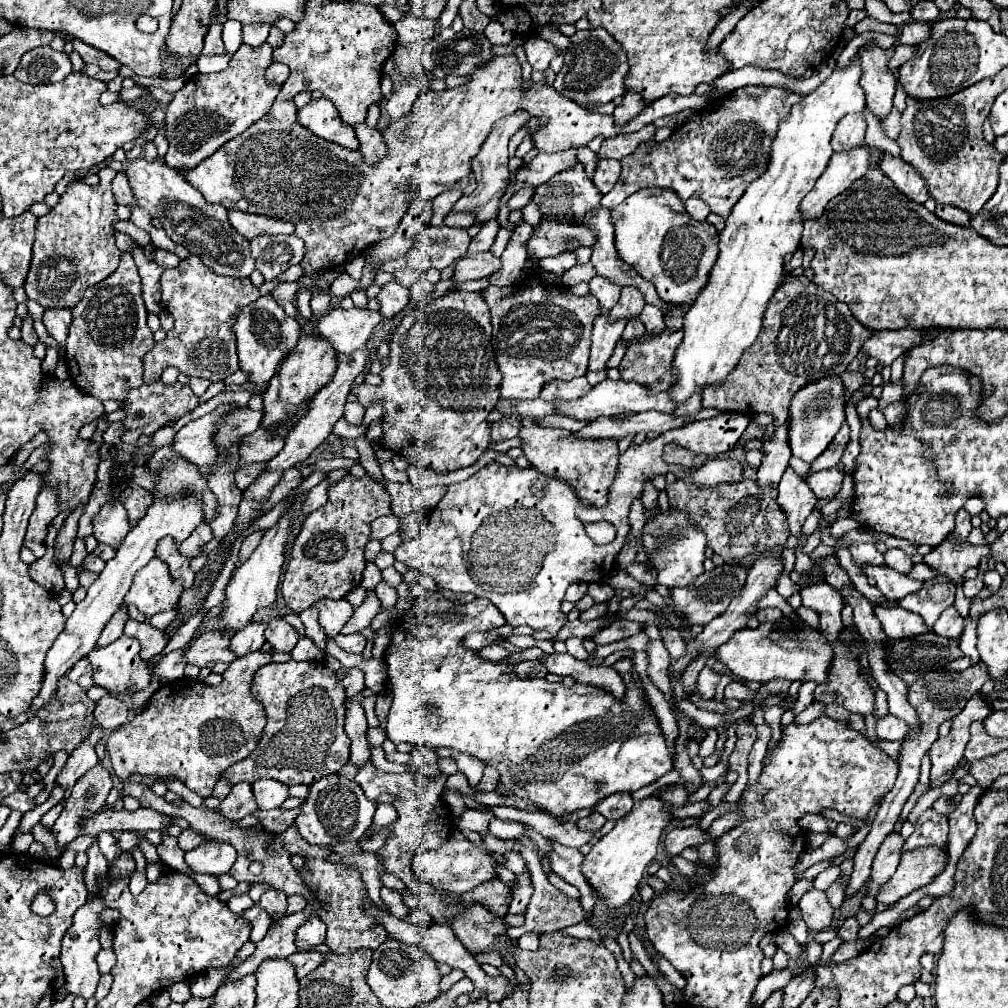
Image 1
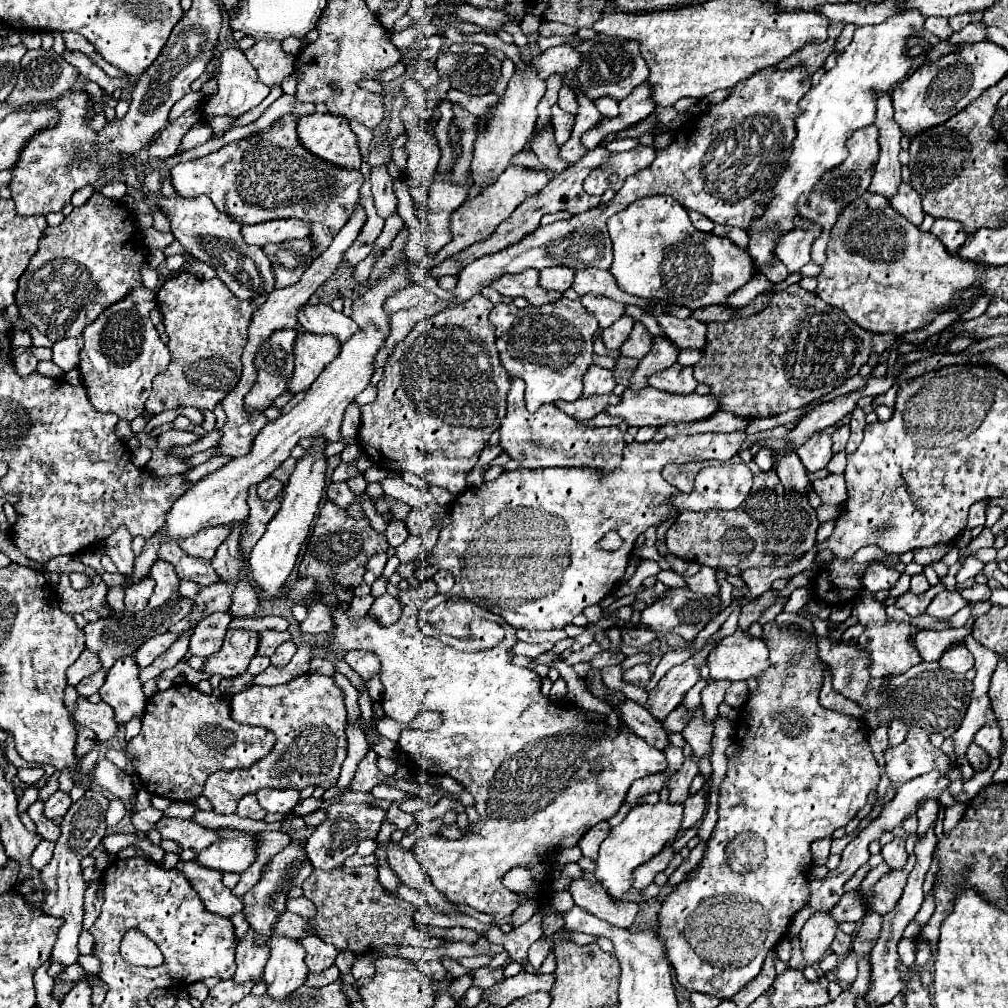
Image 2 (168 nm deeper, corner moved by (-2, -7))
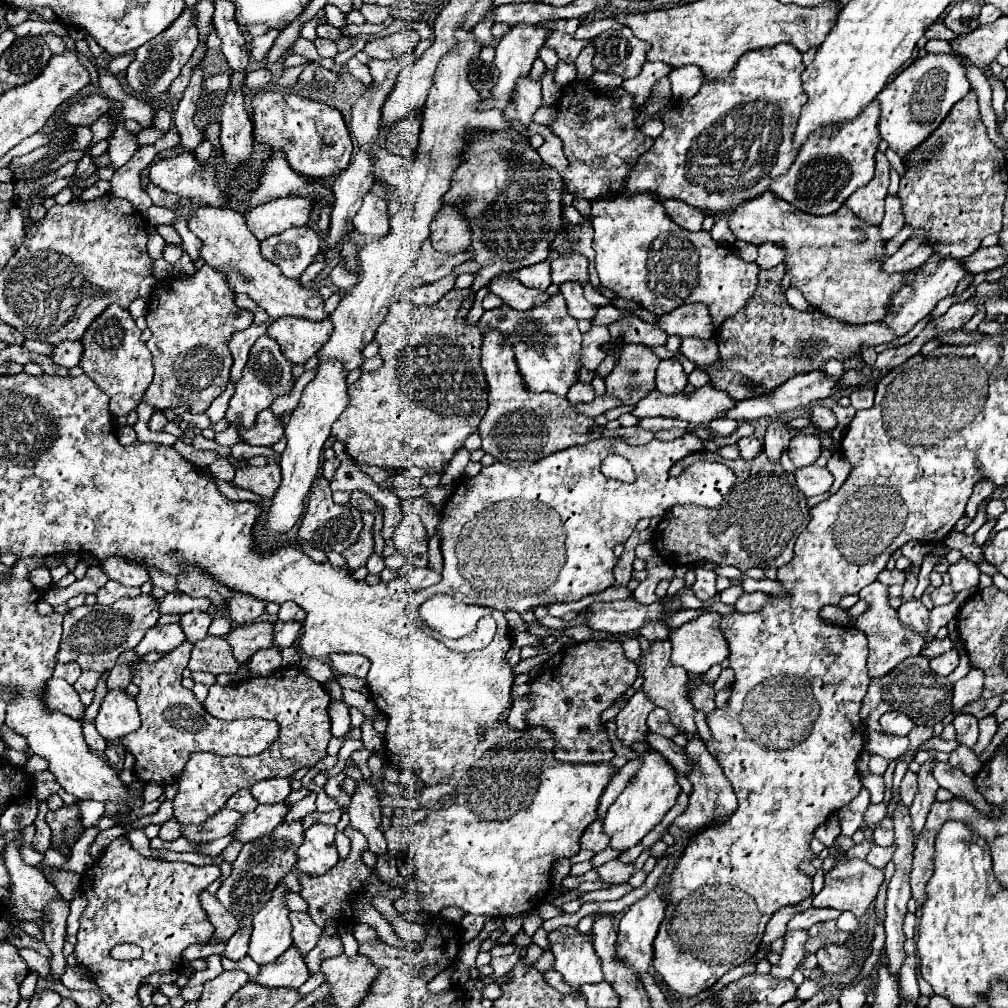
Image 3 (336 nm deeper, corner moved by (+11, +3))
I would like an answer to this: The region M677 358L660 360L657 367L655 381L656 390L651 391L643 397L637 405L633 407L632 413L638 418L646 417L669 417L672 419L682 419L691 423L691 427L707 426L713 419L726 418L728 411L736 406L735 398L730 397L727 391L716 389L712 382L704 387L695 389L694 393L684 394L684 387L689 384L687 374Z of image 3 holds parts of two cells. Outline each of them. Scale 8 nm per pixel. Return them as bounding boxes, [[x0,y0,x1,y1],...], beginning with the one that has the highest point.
[[655,357,689,395],[632,382,736,427]]

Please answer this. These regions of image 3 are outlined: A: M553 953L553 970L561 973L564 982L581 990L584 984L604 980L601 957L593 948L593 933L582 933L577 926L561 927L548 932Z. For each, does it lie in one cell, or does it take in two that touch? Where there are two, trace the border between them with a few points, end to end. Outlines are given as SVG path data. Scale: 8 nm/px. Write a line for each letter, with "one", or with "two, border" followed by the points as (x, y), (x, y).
A: one

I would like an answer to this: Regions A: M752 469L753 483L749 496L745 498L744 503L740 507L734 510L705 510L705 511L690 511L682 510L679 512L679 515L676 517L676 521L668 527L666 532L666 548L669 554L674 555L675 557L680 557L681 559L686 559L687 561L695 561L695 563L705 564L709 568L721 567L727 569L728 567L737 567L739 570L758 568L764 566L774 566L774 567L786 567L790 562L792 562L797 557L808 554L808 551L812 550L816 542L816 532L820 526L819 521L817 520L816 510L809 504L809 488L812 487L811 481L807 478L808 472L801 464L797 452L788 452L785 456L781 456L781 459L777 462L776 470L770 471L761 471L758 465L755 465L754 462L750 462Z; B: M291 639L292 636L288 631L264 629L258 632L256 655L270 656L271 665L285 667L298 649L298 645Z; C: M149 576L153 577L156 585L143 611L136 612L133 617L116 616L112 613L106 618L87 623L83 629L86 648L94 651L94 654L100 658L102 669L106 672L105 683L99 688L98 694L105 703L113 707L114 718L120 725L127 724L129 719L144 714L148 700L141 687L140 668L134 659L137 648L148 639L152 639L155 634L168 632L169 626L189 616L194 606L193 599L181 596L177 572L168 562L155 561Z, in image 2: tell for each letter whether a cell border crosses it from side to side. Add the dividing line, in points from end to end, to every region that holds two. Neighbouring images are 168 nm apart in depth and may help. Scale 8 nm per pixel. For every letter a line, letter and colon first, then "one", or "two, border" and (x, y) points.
A: two, border (776, 470), (777, 478), (786, 488), (795, 490), (806, 497)
B: two, border (290, 641), (282, 642), (270, 656)
C: two, border (133, 655), (127, 654), (118, 658), (106, 672)

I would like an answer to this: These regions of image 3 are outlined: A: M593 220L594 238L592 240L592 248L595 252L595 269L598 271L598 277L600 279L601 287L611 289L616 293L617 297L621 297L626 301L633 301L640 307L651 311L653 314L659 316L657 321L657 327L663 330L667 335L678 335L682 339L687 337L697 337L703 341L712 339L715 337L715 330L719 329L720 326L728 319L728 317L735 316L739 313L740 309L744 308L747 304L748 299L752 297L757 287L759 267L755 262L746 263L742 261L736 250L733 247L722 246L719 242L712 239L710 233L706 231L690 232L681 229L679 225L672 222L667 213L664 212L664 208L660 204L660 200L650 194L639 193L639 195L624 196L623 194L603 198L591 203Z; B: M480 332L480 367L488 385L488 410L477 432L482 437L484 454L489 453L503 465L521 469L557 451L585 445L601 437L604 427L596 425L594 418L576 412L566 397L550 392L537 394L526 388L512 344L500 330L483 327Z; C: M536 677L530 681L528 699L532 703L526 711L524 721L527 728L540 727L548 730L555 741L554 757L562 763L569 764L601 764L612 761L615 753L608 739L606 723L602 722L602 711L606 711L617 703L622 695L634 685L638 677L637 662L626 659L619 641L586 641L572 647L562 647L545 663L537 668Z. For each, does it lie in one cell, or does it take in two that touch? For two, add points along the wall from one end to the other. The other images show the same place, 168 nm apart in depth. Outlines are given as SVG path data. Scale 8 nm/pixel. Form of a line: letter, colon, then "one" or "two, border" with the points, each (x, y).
A: two, border (659, 316), (681, 304), (701, 302), (707, 308), (712, 326), (715, 329)
B: one
C: one

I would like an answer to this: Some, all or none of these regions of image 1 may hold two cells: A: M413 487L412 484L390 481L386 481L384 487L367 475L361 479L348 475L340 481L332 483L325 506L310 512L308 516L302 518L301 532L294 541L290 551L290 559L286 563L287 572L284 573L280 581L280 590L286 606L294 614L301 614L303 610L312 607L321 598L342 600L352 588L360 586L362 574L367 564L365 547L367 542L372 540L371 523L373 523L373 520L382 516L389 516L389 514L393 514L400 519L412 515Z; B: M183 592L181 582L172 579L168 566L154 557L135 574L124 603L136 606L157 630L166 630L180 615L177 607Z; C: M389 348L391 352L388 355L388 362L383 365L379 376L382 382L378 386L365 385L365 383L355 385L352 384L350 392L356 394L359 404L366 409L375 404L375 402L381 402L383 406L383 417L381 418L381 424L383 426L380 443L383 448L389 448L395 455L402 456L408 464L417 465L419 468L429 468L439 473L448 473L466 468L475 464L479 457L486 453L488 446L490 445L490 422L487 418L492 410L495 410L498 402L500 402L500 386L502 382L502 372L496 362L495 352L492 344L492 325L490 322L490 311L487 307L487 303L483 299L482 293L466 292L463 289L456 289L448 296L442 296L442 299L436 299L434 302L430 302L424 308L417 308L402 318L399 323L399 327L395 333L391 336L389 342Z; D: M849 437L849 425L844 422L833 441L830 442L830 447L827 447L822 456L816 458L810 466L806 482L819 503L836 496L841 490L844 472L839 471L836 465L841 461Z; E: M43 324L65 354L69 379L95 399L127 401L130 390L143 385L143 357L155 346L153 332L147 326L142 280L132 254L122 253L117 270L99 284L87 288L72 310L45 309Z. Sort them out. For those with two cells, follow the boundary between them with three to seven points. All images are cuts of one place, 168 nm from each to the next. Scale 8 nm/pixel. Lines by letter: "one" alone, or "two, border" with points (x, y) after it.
A: two, border (385, 487), (384, 489), (391, 498), (390, 507), (392, 513)
B: two, border (176, 609), (173, 607), (168, 610), (157, 611), (148, 620)
C: one
D: two, border (836, 466), (816, 470), (808, 475)
E: two, border (72, 310), (68, 331), (64, 351)

